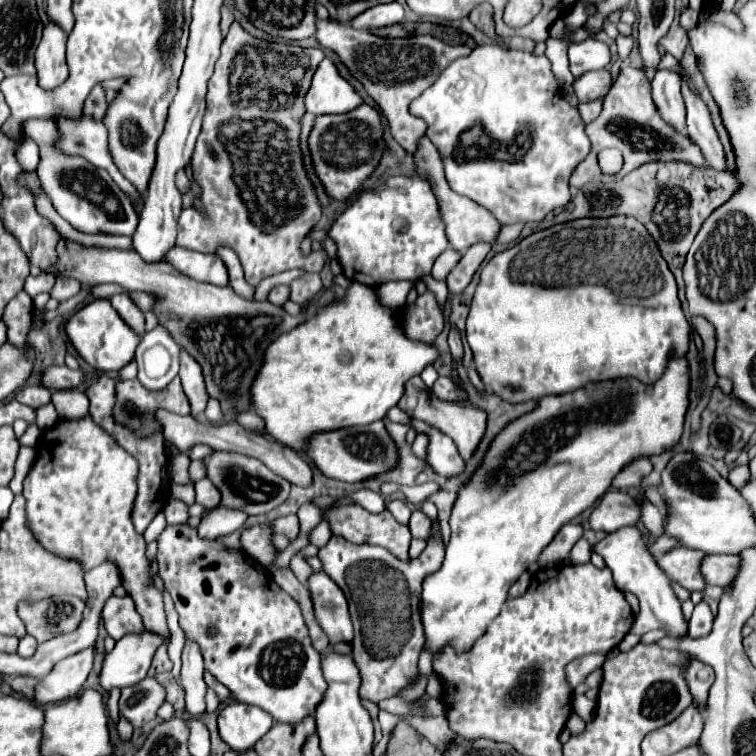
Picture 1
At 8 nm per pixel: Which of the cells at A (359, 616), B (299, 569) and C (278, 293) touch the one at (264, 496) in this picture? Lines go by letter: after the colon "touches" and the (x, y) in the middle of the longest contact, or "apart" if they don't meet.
A: apart
B: apart
C: apart

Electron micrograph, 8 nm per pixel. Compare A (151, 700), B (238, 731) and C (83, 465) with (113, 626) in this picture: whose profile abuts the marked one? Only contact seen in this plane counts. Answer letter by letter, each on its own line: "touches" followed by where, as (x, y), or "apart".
A: apart
B: apart
C: touches (137, 610)

